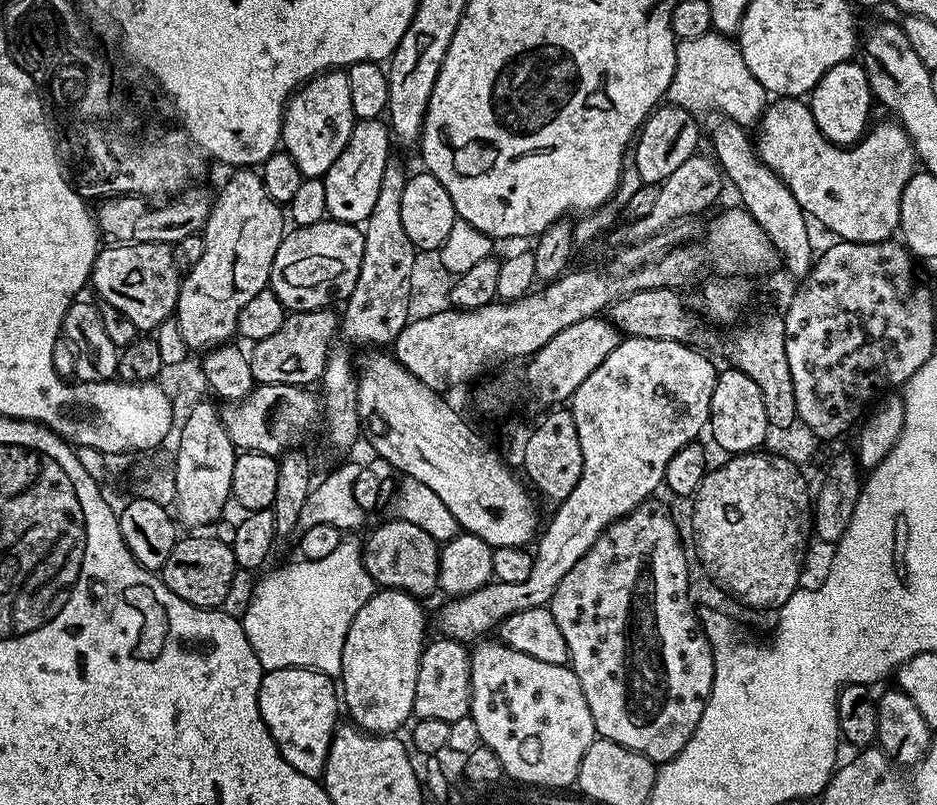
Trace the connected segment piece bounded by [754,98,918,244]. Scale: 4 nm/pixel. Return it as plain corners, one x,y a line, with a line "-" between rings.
776,98
772,101
765,107
764,115
758,121
760,140
758,136
754,145
764,165
777,172
782,182
786,182
790,194
798,198
798,206
802,206
804,213
815,223
817,220
822,227
829,228
836,235
833,237
840,240
865,244
893,239
894,229
900,223
902,190
914,175
918,164
916,151
903,126
899,122
880,124
851,147
840,147
829,142
817,130
811,107
803,99

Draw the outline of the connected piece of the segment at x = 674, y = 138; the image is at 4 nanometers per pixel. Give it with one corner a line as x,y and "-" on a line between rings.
671,102
661,103
653,108
652,112
643,124
640,125
640,131
634,137
634,147
630,152
630,160
636,163
634,167
634,176
640,184
659,185
686,158
697,155
700,144
700,128
696,125
697,117
693,113
687,112
685,108
679,108
677,104

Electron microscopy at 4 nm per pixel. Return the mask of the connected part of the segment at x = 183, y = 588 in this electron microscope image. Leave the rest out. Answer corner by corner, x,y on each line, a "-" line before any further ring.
208,534
184,535
177,539
174,550
170,550
170,558
166,558
162,569
164,584
174,590
178,598
194,606
219,609
229,593
237,570
231,543
227,539
219,540
216,536
204,536

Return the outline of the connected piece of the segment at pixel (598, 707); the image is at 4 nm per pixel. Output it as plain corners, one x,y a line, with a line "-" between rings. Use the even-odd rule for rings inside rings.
649,498
643,504
639,504
633,512
623,516
621,520
615,520
600,535
598,542
594,542
594,546
590,546
590,550
586,550
586,554
578,558
574,570
570,570
566,578
562,578
550,605
554,622
558,622
558,630
562,630
562,638
566,638
572,672
582,686
582,694
586,694
586,706
590,706
590,718
594,718
597,737
618,742
653,762
673,760
683,750
702,718
702,710
706,706
708,695
712,693
714,682
712,640
704,637
704,632
700,629
700,620
696,617
697,605
691,595
688,597
688,590
690,594
688,556
684,553
684,548
686,548
685,541
680,538
680,532
676,529
669,505
659,504
656,498

